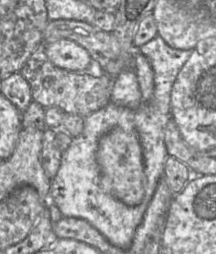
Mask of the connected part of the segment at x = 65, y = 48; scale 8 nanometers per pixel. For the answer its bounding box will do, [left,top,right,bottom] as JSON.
[45,39,93,72]

